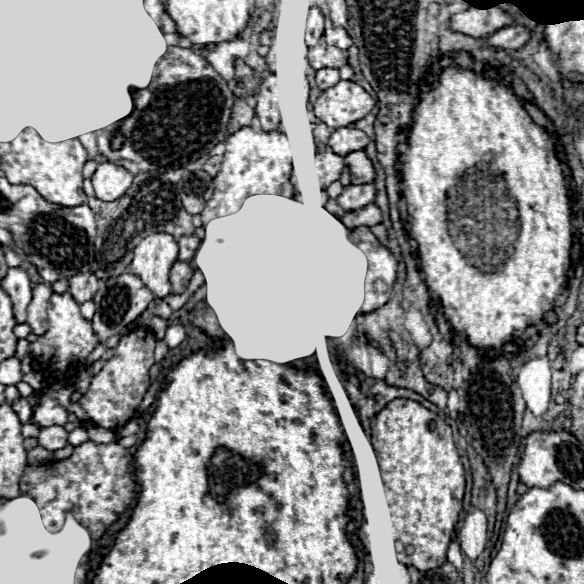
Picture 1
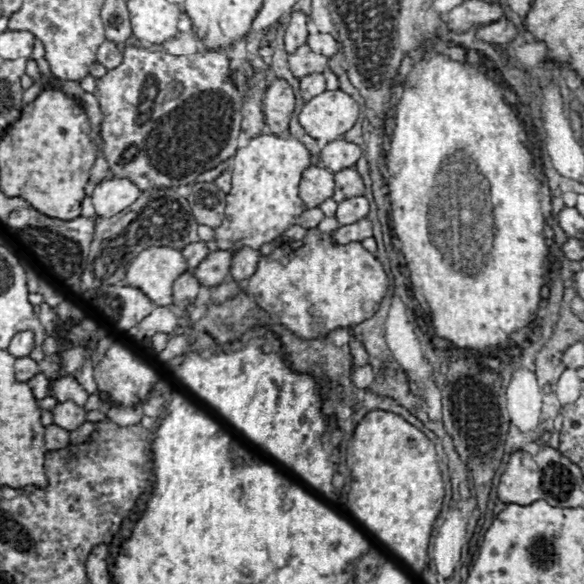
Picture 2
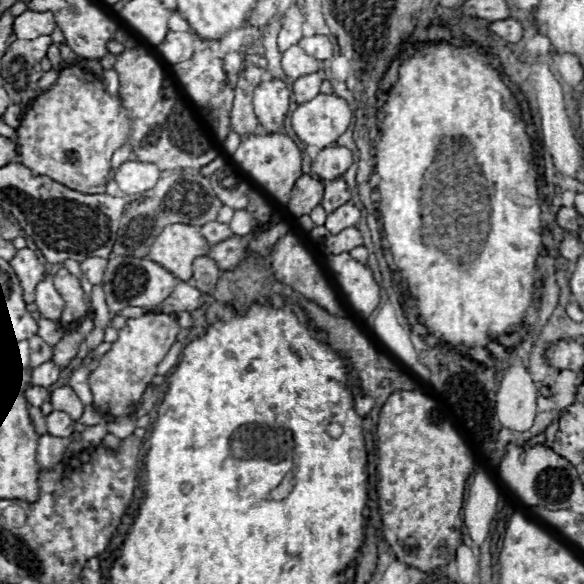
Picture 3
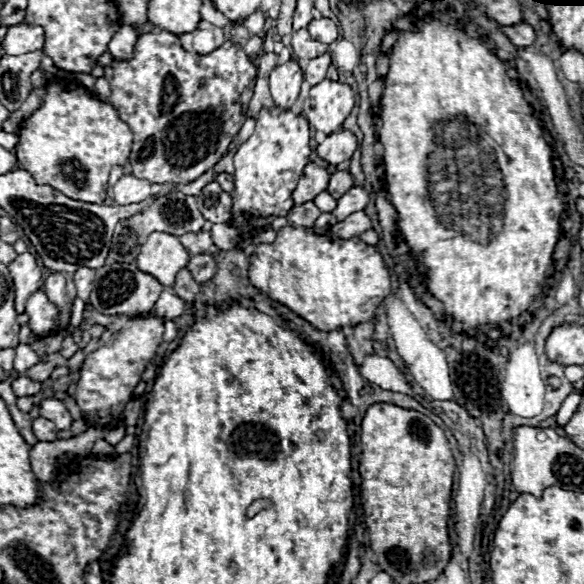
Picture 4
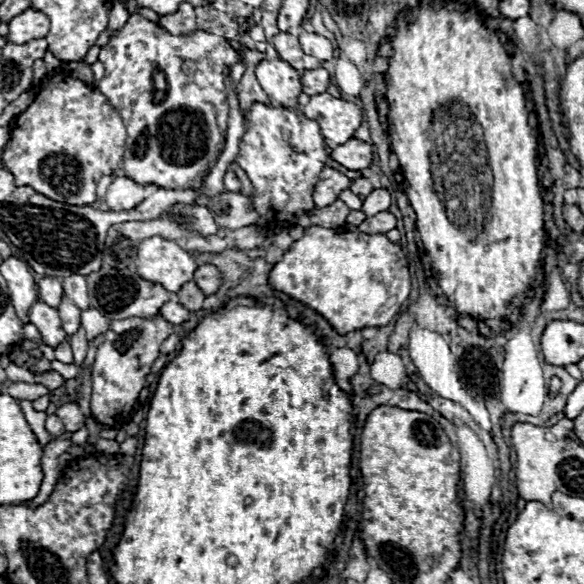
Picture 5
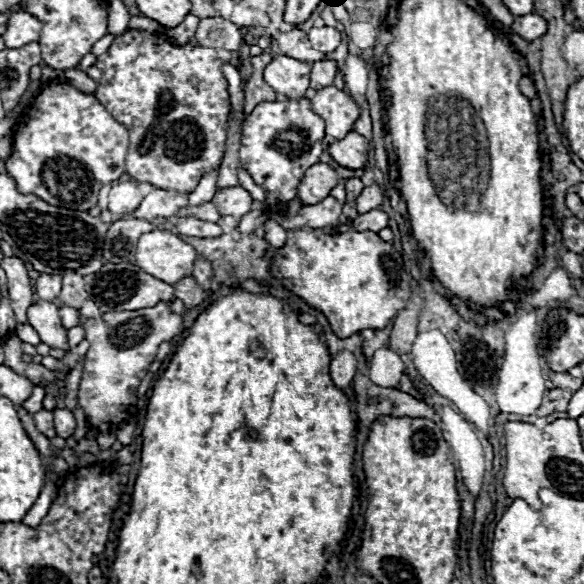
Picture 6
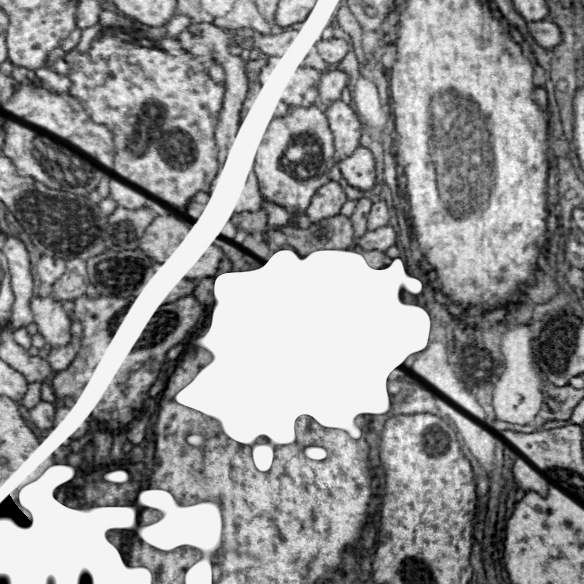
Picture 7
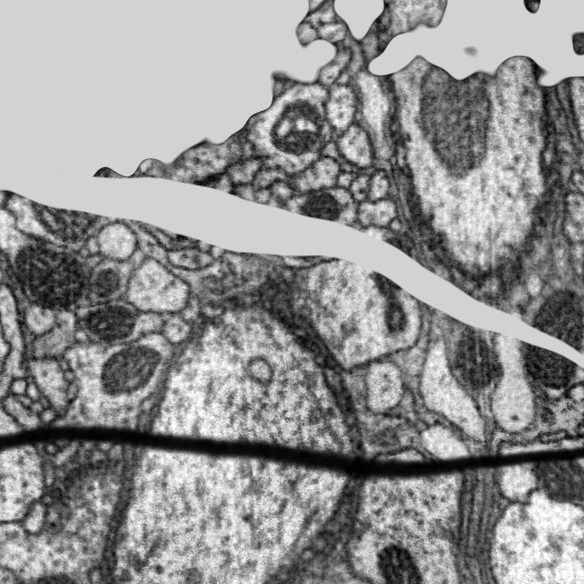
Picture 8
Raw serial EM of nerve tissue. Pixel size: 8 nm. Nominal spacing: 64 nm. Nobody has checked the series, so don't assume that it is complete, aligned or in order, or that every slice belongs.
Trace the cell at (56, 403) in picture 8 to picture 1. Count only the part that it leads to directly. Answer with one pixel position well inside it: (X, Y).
(38, 312)

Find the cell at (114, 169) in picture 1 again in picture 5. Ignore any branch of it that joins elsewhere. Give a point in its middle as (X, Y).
(124, 195)

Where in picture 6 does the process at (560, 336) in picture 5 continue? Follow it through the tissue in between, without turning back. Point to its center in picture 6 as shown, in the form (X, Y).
(568, 338)

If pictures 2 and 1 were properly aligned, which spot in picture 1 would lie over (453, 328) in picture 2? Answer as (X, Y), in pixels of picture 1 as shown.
(468, 311)

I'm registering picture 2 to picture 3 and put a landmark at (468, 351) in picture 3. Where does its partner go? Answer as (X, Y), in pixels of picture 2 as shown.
(474, 346)

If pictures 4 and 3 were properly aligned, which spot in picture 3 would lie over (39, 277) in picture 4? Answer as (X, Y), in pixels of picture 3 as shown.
(43, 271)

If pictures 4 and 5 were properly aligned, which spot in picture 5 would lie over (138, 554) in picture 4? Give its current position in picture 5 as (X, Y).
(137, 542)

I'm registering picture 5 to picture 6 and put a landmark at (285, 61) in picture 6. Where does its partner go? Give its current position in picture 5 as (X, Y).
(277, 61)

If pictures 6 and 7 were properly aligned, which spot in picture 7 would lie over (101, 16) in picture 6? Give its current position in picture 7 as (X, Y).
(71, 12)

